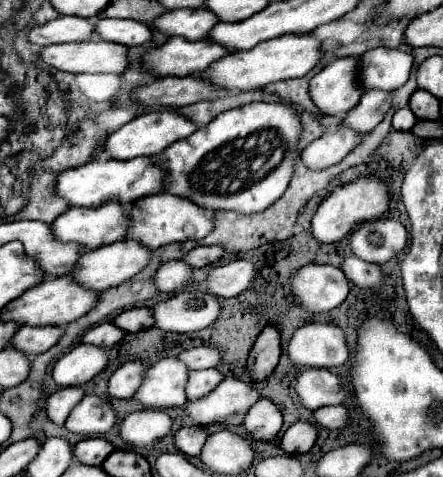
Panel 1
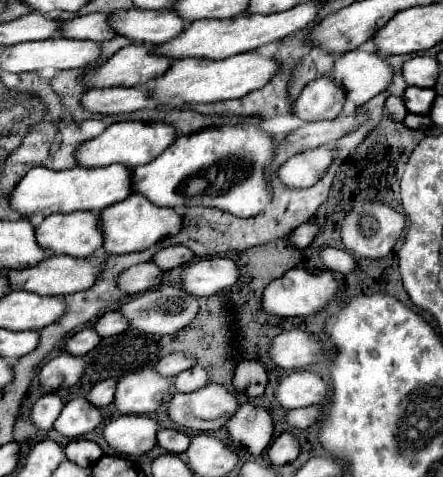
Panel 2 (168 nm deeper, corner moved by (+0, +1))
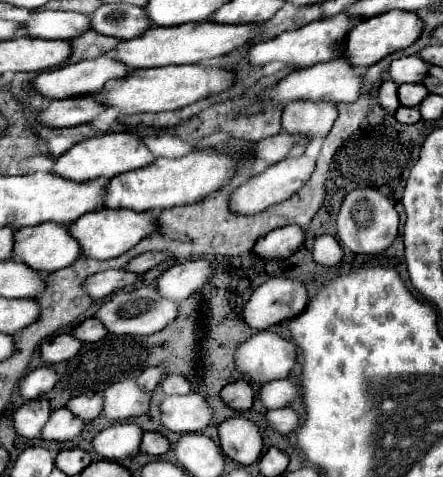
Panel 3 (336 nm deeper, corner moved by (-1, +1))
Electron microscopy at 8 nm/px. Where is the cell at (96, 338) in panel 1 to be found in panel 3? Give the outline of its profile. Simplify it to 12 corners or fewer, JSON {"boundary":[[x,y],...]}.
{"boundary":[[70,334],[42,342],[40,356],[58,364],[76,356],[80,340]]}

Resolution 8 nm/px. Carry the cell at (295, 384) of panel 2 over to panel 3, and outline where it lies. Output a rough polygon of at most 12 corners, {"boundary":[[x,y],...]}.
{"boundary":[[290,380],[262,384],[264,408],[284,408],[298,396]]}

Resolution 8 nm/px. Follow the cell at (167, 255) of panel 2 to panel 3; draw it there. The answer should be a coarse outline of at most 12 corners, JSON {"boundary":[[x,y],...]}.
{"boundary":[[140,254],[124,266],[134,274],[144,274],[152,266],[168,260],[168,254]]}

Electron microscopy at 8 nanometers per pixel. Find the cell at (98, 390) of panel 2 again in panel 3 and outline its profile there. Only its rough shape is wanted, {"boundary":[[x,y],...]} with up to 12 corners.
{"boundary":[[102,392],[72,398],[66,408],[84,422],[102,410]]}

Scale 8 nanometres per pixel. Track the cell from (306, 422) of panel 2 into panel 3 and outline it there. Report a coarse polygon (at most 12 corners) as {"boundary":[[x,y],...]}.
{"boundary":[[292,408],[266,412],[266,422],[278,434],[288,434],[298,426]]}

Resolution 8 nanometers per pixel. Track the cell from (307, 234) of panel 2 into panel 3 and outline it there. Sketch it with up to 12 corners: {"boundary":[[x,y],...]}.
{"boundary":[[284,226],[260,238],[256,258],[290,258],[304,242],[298,226]]}

